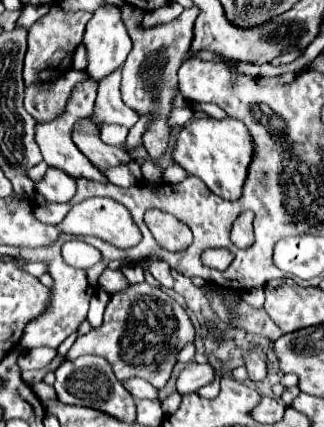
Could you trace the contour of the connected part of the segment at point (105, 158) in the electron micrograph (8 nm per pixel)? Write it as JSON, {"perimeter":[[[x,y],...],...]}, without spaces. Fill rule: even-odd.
{"perimeter":[[[77,120],[75,128],[73,128],[73,140],[75,146],[91,160],[91,164],[95,164],[97,168],[109,168],[109,166],[119,166],[119,164],[127,164],[131,158],[127,154],[127,150],[115,148],[105,144],[99,138],[99,130],[93,128],[91,120]]]}

